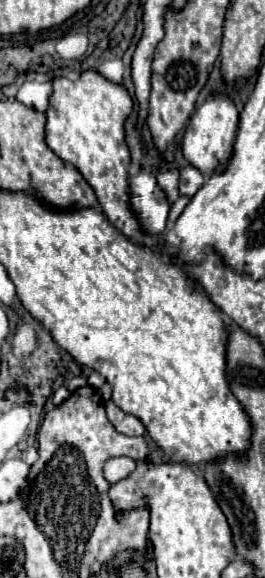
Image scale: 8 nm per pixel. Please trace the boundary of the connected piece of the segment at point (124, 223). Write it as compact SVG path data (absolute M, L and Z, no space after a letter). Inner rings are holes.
M85 70L77 80L63 76L53 78L53 92L49 96L45 142L65 162L75 166L95 190L99 208L109 222L127 238L151 246L151 236L141 232L137 218L129 208L127 196L127 168L129 148L125 146L125 118L133 110L133 100L121 84L115 84L95 70Z

